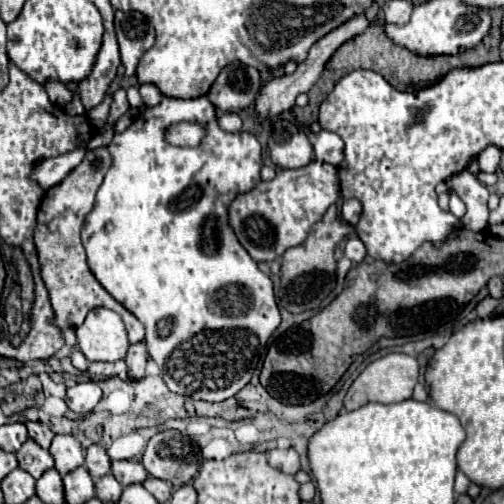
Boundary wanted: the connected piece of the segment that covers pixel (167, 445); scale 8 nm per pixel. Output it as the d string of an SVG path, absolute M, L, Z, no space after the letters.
M164 430L152 436L142 456L146 472L170 482L174 488L188 484L200 470L202 460L198 444L178 430Z

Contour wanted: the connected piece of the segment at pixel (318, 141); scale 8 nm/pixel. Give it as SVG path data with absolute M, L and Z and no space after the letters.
M320 130L314 138L314 154L320 162L340 166L344 160L344 142L336 132Z

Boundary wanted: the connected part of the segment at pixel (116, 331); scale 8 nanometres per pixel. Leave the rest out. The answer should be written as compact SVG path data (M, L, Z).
M94 308L76 334L78 348L90 362L122 360L130 346L122 318L108 308Z

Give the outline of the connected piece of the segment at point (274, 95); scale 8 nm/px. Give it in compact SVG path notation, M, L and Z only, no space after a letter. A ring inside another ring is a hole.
M362 14L362 16L354 16L354 18L350 18L346 24L338 26L334 32L326 34L324 38L320 38L320 40L310 48L308 58L306 58L302 64L298 64L298 68L296 68L294 74L290 74L290 76L280 76L280 78L272 78L272 80L262 88L262 92L260 92L258 100L256 100L258 116L260 116L260 118L266 118L266 116L274 116L274 114L282 114L282 112L290 110L290 108L294 106L296 96L302 94L302 92L308 92L308 90L316 84L316 80L320 78L320 74L322 74L326 62L332 58L332 54L334 54L344 42L348 42L348 40L352 40L354 36L362 34L368 26L370 26L370 22L368 22L366 16Z

